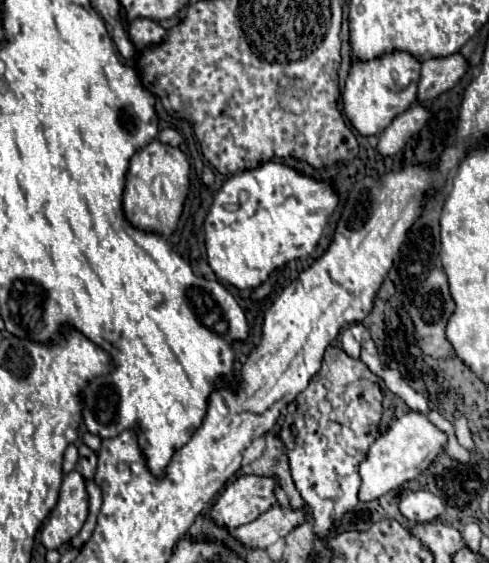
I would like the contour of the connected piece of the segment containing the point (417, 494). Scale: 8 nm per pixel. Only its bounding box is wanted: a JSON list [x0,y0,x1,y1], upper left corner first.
[399,491,443,523]

